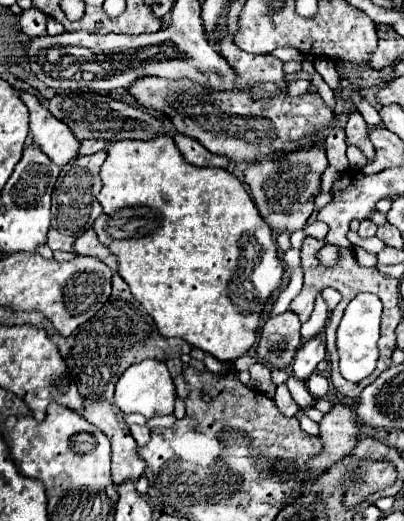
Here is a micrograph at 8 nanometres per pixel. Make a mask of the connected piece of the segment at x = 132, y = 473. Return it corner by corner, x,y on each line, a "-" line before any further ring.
84,400
82,418
98,426
112,444
112,482
138,480
144,472
144,460
138,458
138,446
130,436
128,424
122,412
106,400

